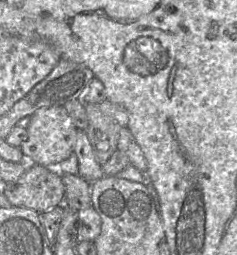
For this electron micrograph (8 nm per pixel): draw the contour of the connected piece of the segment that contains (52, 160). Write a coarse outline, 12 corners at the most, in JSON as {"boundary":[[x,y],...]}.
{"boundary":[[63,106],[31,115],[20,149],[55,168],[74,153],[77,128]]}

